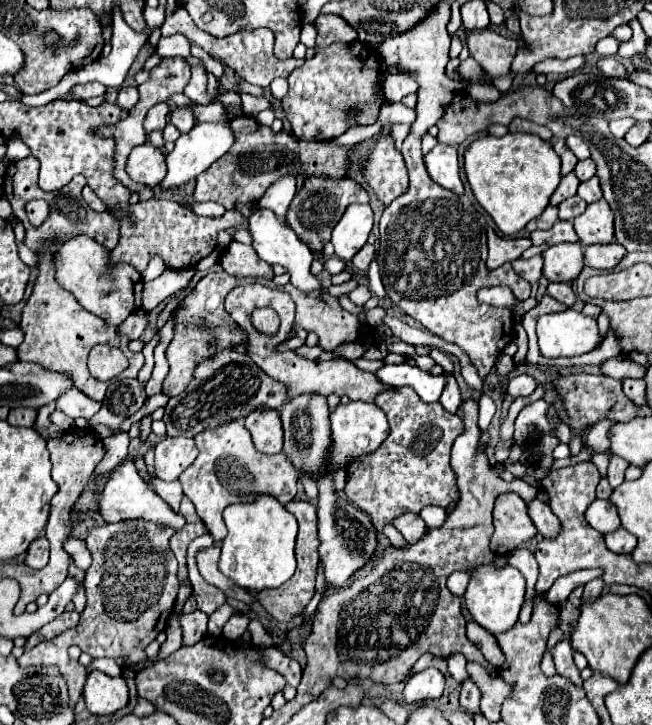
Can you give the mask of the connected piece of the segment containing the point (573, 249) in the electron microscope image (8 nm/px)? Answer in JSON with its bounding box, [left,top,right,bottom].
[542,242,584,282]

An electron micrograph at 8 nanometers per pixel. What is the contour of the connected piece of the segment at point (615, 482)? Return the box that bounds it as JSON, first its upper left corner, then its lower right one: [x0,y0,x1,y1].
[608,458,630,488]

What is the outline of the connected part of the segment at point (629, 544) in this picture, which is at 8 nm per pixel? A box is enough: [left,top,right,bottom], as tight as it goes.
[604,528,636,554]

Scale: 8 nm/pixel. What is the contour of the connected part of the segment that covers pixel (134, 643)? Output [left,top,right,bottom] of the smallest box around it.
[18,520,180,674]

